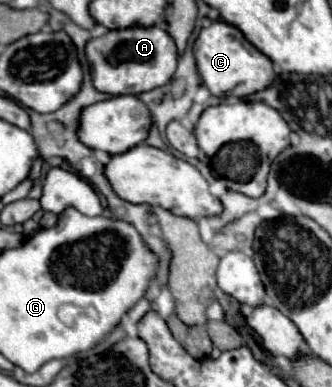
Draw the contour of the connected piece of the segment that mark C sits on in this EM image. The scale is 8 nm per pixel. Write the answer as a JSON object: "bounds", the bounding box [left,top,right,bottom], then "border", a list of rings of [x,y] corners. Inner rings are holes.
{"bounds":[195,21,275,97],"border":[[[215,21],[199,33],[195,41],[195,57],[203,85],[217,97],[247,97],[267,89],[275,79],[273,61],[255,49],[237,27],[225,21]]]}

